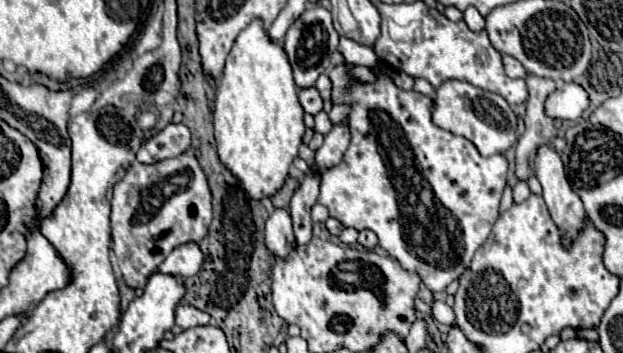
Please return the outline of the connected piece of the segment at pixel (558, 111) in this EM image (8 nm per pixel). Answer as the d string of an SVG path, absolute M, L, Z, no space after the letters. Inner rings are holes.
M565 83L561 89L555 89L547 101L545 101L545 111L547 117L553 119L569 119L569 121L577 121L581 117L581 113L587 109L589 105L589 97L585 93L585 89L577 83Z

